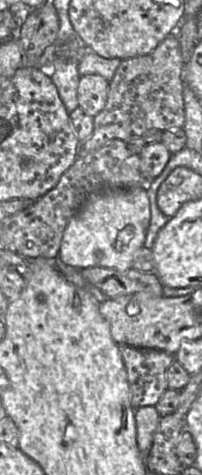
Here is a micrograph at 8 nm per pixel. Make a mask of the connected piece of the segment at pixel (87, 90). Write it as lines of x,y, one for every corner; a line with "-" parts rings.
88,74
80,78
78,86
79,106
95,117
105,107
108,100
110,82
98,74

